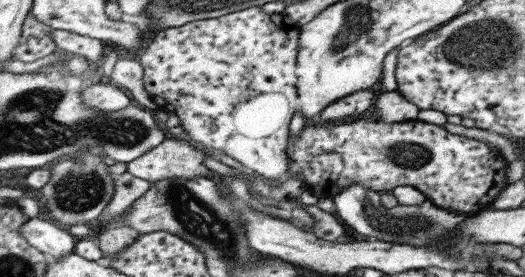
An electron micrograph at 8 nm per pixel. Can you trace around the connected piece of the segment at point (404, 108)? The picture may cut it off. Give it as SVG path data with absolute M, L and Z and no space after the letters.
M396 90L379 92L374 101L374 111L384 123L398 123L400 121L414 120L419 109L406 99L402 98Z

